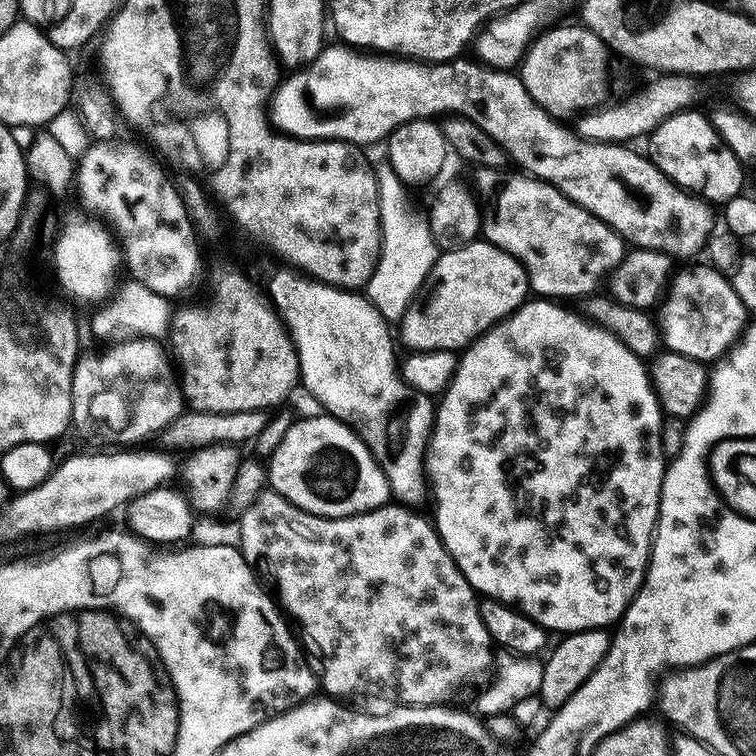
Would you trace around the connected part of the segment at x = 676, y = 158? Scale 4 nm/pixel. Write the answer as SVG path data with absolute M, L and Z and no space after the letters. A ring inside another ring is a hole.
M685 110L663 120L656 131L651 133L651 155L654 163L680 189L705 202L727 202L730 198L741 195L745 165L722 142L711 119L705 113L703 116L696 111Z

